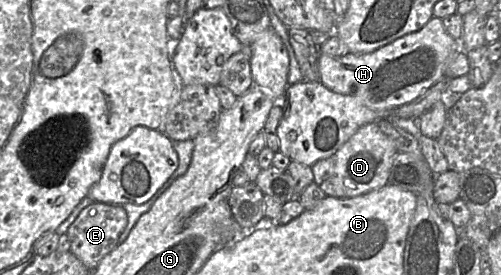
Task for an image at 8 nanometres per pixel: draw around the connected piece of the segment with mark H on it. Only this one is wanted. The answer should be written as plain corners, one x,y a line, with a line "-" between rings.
433,16
422,29
369,53
348,52
342,56
319,53
319,81
334,92
354,96
376,112
391,112
445,77
448,59
458,48
459,42
447,33
442,19

